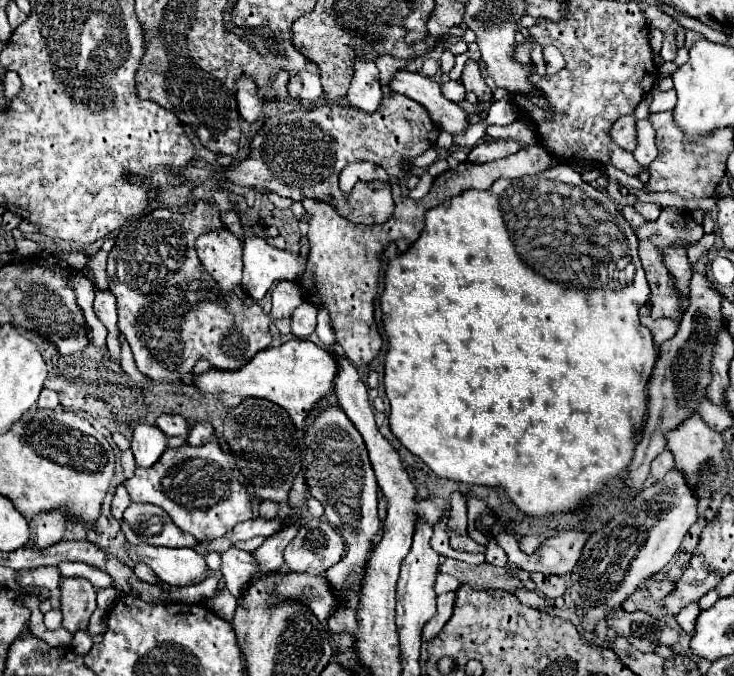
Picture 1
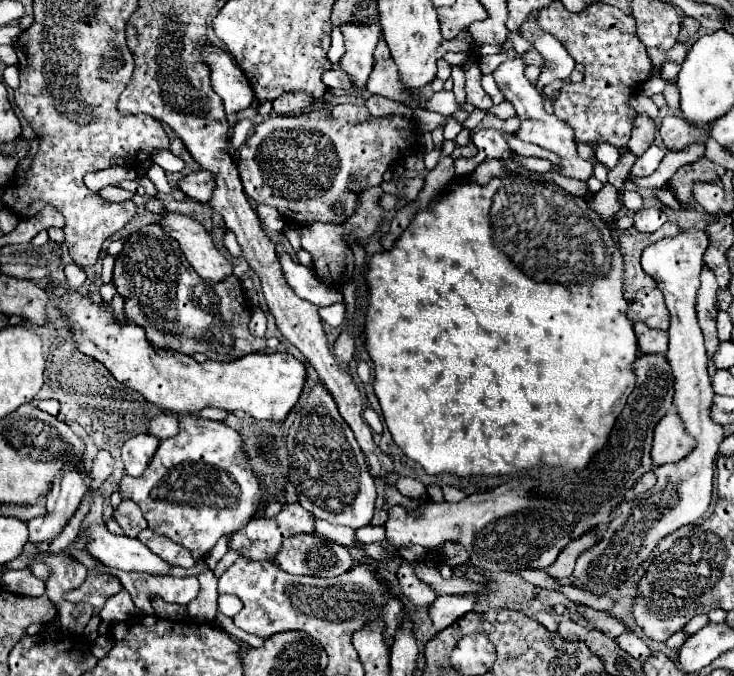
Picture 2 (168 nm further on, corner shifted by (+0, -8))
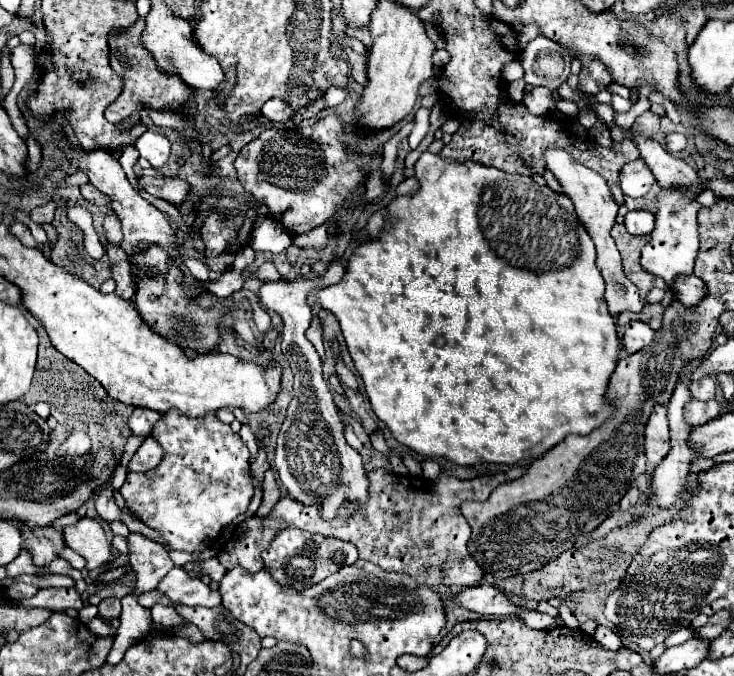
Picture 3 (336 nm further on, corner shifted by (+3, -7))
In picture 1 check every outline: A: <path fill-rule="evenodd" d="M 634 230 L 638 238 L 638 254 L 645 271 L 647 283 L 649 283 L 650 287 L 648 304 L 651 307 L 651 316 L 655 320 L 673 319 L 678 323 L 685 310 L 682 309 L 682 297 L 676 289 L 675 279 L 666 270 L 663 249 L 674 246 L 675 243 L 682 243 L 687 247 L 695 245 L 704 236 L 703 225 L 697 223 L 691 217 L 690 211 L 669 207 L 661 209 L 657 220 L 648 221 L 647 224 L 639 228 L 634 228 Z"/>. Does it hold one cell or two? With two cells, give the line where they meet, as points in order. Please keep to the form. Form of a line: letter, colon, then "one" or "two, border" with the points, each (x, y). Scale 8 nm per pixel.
A: one

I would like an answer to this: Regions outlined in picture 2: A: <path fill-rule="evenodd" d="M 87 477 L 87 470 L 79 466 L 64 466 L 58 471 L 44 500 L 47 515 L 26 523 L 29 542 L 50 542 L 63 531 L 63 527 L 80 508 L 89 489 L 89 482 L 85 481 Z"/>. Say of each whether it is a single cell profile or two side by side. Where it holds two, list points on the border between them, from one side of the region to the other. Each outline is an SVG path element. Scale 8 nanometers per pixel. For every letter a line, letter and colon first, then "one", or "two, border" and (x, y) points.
A: one

